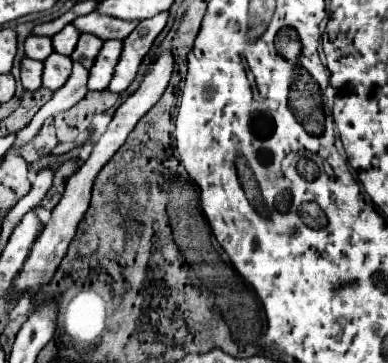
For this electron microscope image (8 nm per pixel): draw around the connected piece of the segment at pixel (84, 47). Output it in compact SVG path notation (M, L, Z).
M83 34L71 58L77 60L77 62L81 62L85 68L91 68L93 62L95 62L95 58L97 58L97 54L99 54L99 50L101 50L101 46L103 46L103 42L97 36Z

